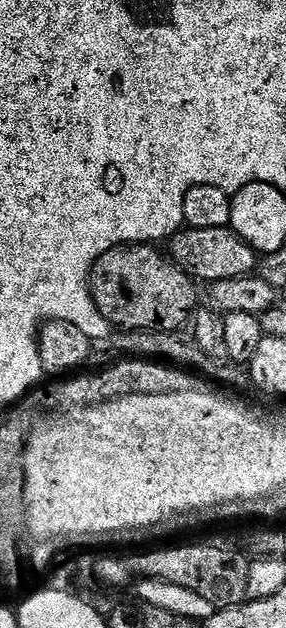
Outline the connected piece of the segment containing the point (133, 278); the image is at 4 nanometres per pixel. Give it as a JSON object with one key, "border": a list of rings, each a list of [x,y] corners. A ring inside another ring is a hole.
{"border":[[[152,243],[116,244],[95,262],[89,275],[89,289],[95,306],[114,329],[176,332],[184,329],[185,323],[190,323],[198,307],[198,285],[162,249],[161,253],[157,248],[160,247]]]}

